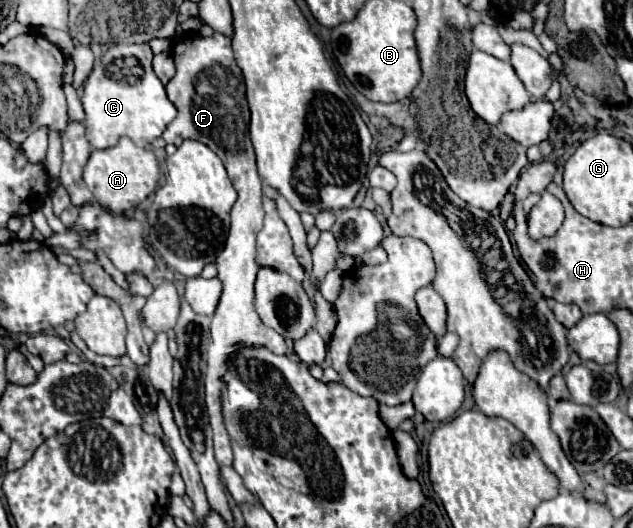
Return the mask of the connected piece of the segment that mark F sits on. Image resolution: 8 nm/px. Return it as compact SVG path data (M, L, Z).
M222 33L210 37L192 37L172 43L170 51L176 75L168 81L166 93L168 99L176 105L178 115L166 127L166 143L180 145L184 139L196 139L206 143L224 163L228 177L238 191L238 199L230 212L230 233L226 247L216 259L218 279L224 285L218 309L212 317L212 345L208 349L208 373L206 373L206 409L210 417L210 427L214 431L214 453L218 465L232 465L232 447L230 437L224 429L222 409L220 409L220 377L228 365L228 357L244 345L264 345L278 355L286 353L284 339L274 329L266 327L254 307L254 281L260 265L256 263L256 235L262 229L264 209L262 209L262 181L256 171L256 157L248 137L250 111L246 103L244 77L240 67L234 61L232 43Z

